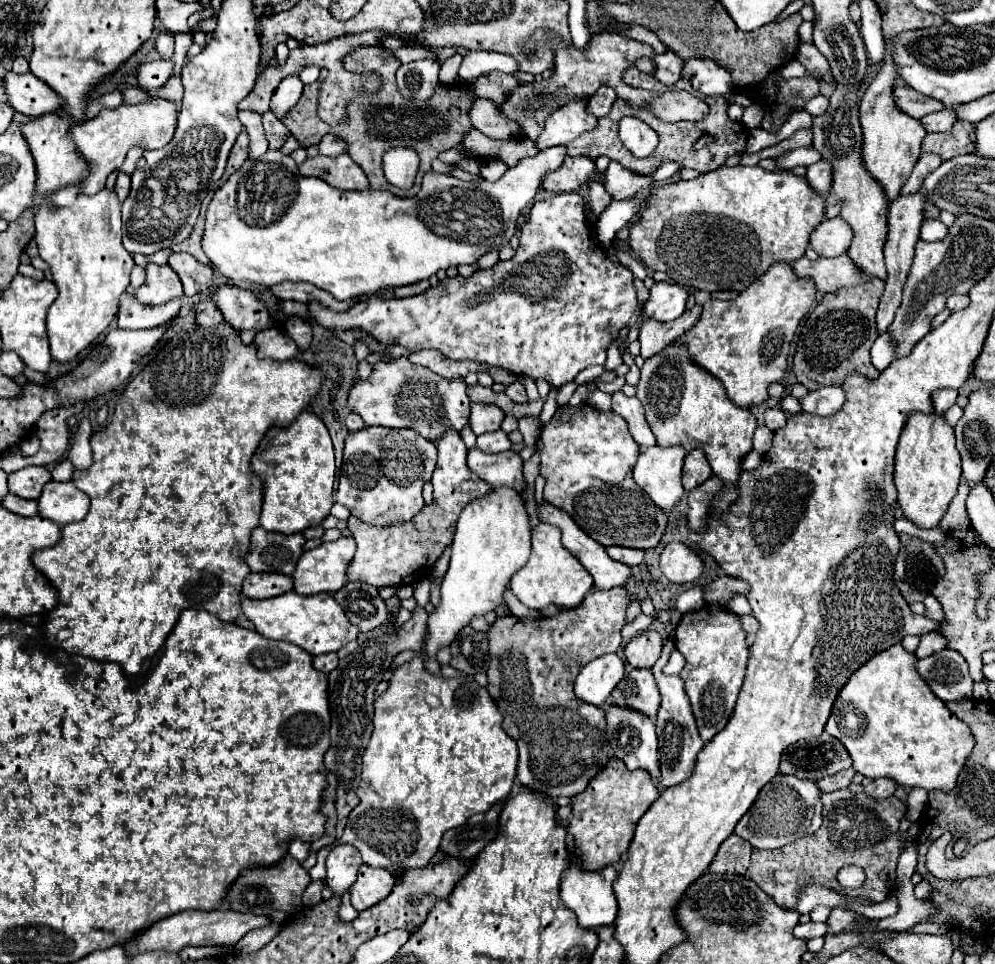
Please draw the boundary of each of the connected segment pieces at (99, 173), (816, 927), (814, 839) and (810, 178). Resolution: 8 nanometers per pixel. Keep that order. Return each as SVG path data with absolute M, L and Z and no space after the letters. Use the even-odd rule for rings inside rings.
M152 96L150 100L140 102L140 104L122 104L120 108L114 108L114 110L100 110L88 122L74 126L72 138L74 138L80 154L90 164L90 176L80 186L60 188L52 196L52 202L64 206L64 204L70 204L78 196L78 192L82 192L82 194L100 192L102 186L106 184L106 176L122 166L130 148L140 146L142 150L154 150L154 148L162 148L164 144L168 144L168 140L172 140L174 130L176 130L176 116L178 116L176 102Z
M806 922L794 928L794 936L802 940L810 940L810 938L824 936L824 934L826 934L826 924L818 924L818 922Z
M848 788L830 792L830 794L822 794L822 818L824 818L822 826L812 836L794 840L788 846L782 846L778 850L754 850L752 864L746 872L746 878L748 878L748 874L762 874L758 878L760 888L764 892L768 892L768 896L772 896L776 900L776 904L780 904L784 908L794 908L798 890L808 884L820 884L820 886L832 888L836 892L844 892L850 896L868 896L868 900L882 902L884 898L888 898L892 894L894 882L896 882L896 864L898 864L898 856L902 852L902 836L898 834L898 828L900 828L900 820L904 816L904 812L906 812L906 806L896 796L888 796L884 800L874 800L866 792L852 794ZM848 864L862 866L864 874L866 874L864 884L856 890L842 888L836 880L838 870Z
M816 162L808 168L808 174L806 174L806 182L812 190L816 190L818 194L828 194L828 188L830 188L830 182L832 182L832 168L828 162Z

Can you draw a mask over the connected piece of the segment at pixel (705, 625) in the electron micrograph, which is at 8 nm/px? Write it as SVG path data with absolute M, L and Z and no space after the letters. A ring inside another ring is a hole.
M706 604L700 610L692 610L682 616L676 626L674 642L686 658L680 678L684 680L684 690L690 698L700 736L704 742L710 742L728 724L742 688L748 660L746 632L742 630L740 618L732 610L718 604Z

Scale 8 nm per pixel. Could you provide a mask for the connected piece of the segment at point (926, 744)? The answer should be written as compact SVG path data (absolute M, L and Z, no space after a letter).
M902 644L874 654L866 664L862 664L842 686L832 714L824 726L824 732L838 738L854 760L854 768L868 778L888 776L900 786L924 788L924 790L952 790L956 786L956 776L972 752L970 728L958 720L946 704L932 694L928 684L916 672L916 656L906 652Z

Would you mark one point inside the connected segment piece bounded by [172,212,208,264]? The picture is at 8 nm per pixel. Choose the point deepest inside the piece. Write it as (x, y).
(191, 245)

